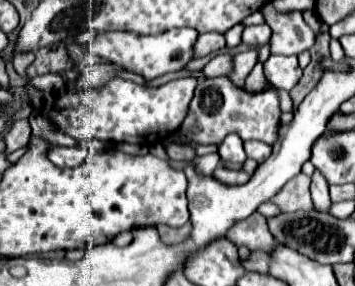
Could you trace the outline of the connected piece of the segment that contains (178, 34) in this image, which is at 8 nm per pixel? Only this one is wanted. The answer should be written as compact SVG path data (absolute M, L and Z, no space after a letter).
M169 29L157 35L135 35L135 33L113 31L113 33L95 35L95 39L87 45L87 51L103 61L123 67L125 71L133 71L141 75L145 81L151 81L155 77L185 69L187 63L193 59L193 45L197 37L199 33L193 29Z

